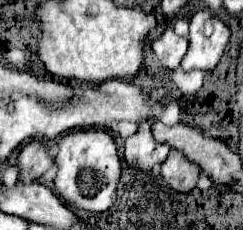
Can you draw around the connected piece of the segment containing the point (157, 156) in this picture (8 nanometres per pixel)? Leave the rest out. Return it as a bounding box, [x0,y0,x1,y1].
[125,122,169,172]

